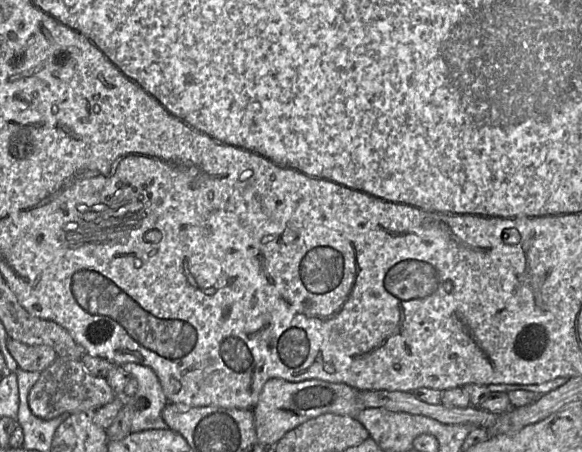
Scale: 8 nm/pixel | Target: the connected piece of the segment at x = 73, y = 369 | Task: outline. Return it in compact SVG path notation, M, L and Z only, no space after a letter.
M58 356L48 368L41 372L40 378L30 390L28 401L35 416L50 420L61 415L96 411L115 397L116 394L107 379L90 374L80 360Z

